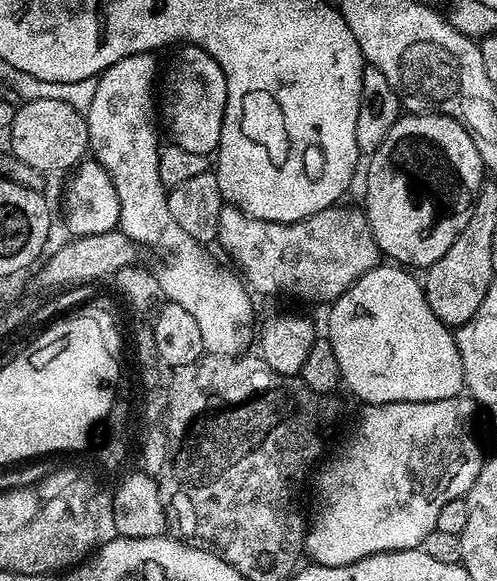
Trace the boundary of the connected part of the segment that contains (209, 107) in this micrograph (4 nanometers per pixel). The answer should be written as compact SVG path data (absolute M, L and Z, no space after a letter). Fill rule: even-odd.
M184 46L172 60L168 73L163 73L164 104L162 100L162 120L172 131L171 139L182 150L211 157L220 146L222 122L226 110L226 78L220 64L212 55L195 46Z

